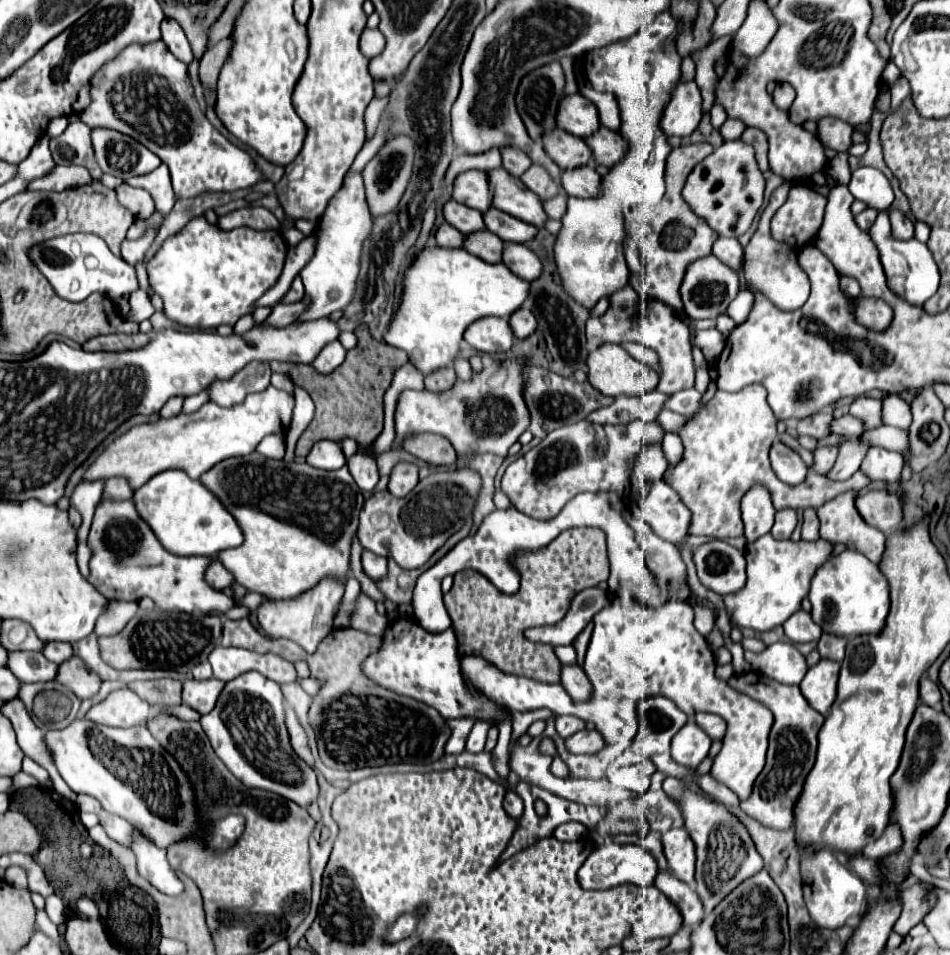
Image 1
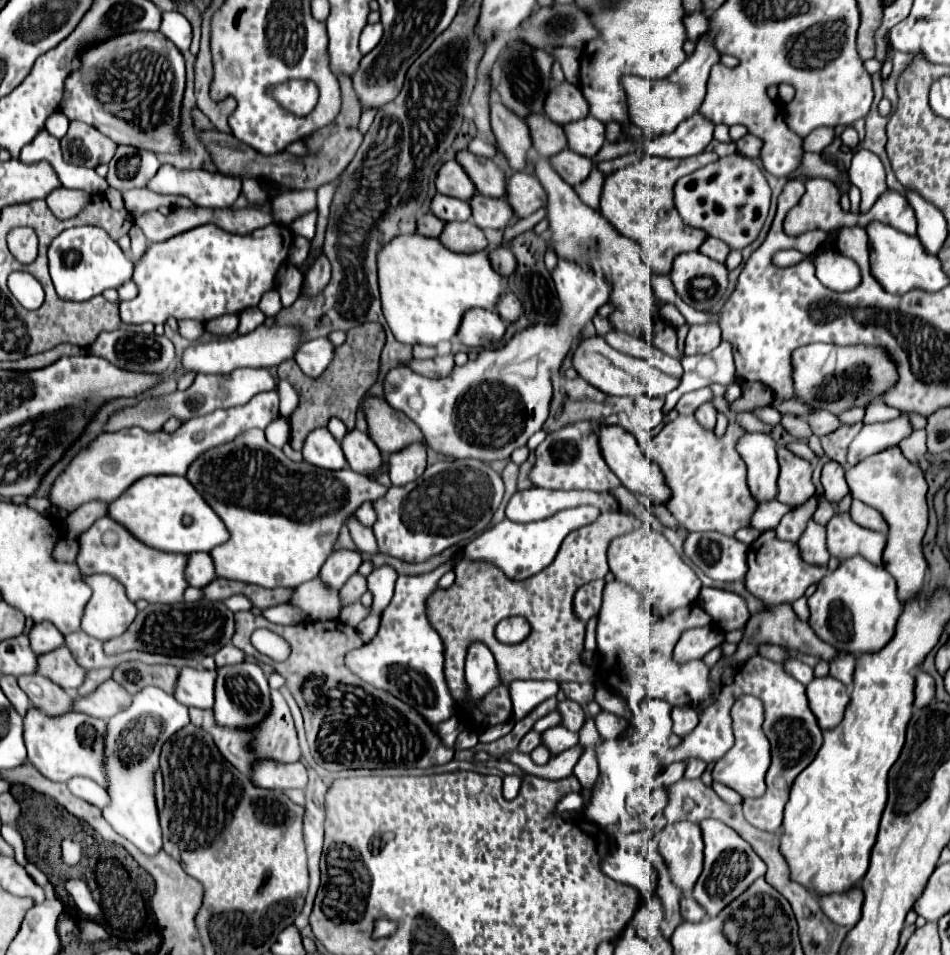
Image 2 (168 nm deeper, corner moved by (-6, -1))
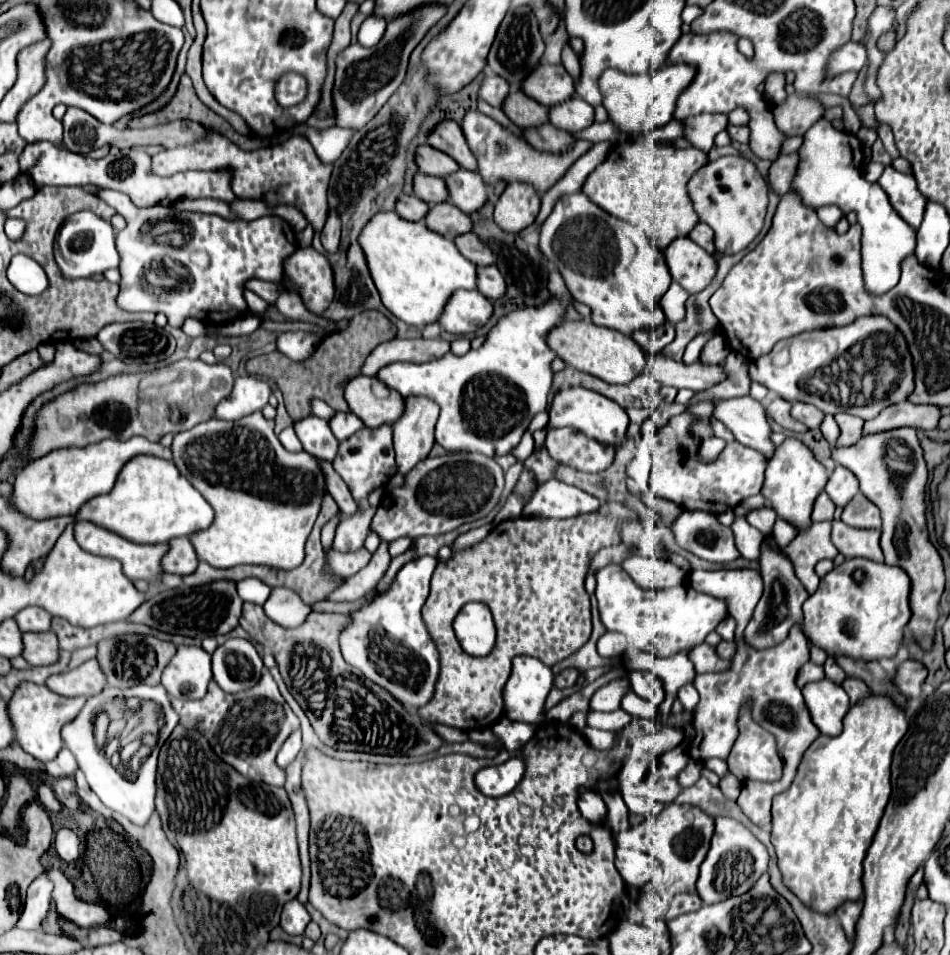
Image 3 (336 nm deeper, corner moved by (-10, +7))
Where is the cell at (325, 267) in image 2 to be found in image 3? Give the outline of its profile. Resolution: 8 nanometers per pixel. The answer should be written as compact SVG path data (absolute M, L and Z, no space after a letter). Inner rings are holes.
M329 211L329 219L321 231L321 243L327 253L335 253L339 247L339 235L341 235L341 221Z

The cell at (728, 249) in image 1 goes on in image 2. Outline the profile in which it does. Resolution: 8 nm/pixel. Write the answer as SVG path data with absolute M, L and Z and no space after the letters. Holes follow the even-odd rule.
M707 237L705 243L699 247L699 251L701 251L703 255L715 259L715 261L721 261L721 263L723 263L725 257L729 255L729 247L727 247L725 243L721 243L719 239L715 239L715 237Z

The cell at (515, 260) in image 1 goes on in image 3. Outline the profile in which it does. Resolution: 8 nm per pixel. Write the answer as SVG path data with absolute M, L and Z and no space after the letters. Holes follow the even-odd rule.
M475 233L471 235L459 235L457 237L457 247L461 247L461 253L465 257L469 257L469 261L477 263L479 267L487 267L487 265L495 265L495 253L493 249Z

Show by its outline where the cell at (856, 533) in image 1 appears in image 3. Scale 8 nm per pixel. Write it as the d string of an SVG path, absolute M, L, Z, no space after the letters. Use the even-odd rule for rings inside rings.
M833 521L831 541L839 549L841 555L849 557L865 557L871 561L883 561L883 553L879 547L881 531L875 529L853 529L843 521Z

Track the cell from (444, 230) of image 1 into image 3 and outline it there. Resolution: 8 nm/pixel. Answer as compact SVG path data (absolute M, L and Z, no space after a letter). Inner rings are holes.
M401 195L401 199L397 199L395 211L397 211L397 215L401 215L407 221L423 221L425 215L429 213L429 207L425 201L421 201L413 195Z

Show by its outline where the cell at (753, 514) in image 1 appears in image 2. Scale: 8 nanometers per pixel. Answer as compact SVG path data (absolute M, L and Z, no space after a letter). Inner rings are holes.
M745 431L741 441L737 441L737 453L747 465L747 481L753 497L759 503L775 499L779 477L775 441L767 433Z

